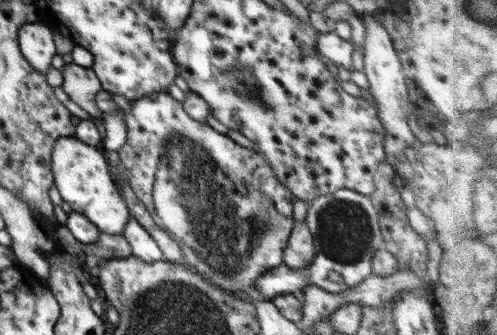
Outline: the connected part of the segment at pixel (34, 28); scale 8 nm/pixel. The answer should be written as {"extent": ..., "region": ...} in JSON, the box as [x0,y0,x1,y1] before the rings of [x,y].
{"extent":[18,20,56,74],"region":[[[36,20],[20,27],[18,40],[21,53],[38,72],[46,74],[56,56],[56,47],[50,27],[43,21]]]}

